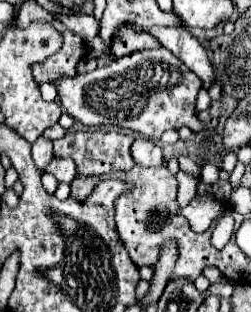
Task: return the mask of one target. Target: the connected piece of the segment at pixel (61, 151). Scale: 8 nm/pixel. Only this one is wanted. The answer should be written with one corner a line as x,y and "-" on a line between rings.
95,130
95,132
73,132
73,134
65,134
63,138
53,142
53,154
57,158
71,158
77,166
77,176
91,176
91,174
109,174
109,172
121,172
121,170
129,170
133,168
133,158
129,154
133,136
115,132
115,130
107,130
107,134

